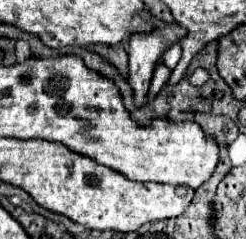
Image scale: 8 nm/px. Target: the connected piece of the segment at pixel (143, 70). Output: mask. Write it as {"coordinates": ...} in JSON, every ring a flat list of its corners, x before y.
{"coordinates":[[158,23,158,27,148,35,134,35,128,43,128,83,134,89,134,105,142,107,150,89,154,65,160,61,162,53,186,37,186,29,180,25]]}

